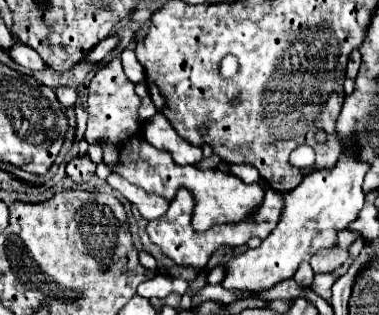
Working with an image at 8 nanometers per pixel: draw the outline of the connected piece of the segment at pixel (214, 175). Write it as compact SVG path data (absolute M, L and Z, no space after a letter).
M114 57L108 65L96 71L88 85L88 129L86 129L86 141L88 143L102 143L104 159L110 167L110 171L122 175L130 183L142 187L148 193L162 195L164 199L172 201L176 191L180 187L186 187L192 191L192 195L198 199L198 207L194 209L192 227L196 231L206 231L212 225L220 223L240 223L248 219L264 201L264 189L258 183L246 185L238 177L230 173L222 173L218 169L200 171L194 165L180 167L172 161L172 157L166 151L160 151L146 143L140 137L140 123L138 123L138 105L140 97L134 93L134 83L126 79L122 71L120 57Z

